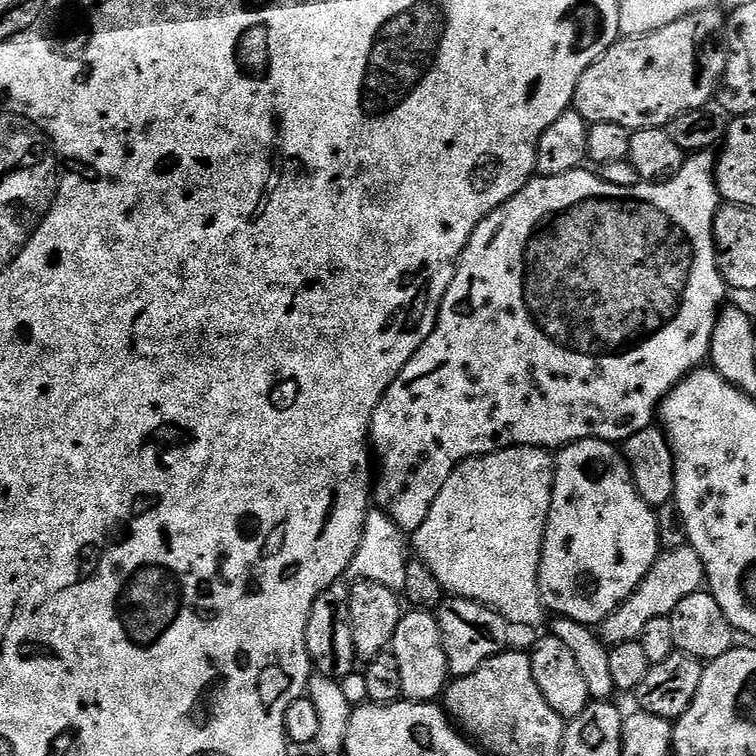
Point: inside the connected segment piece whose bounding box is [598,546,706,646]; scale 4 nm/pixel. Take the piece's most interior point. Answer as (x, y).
(678, 572)

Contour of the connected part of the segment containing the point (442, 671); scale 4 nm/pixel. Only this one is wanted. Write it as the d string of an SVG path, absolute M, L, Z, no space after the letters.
M405 611L398 622L398 630L394 630L390 651L394 658L398 658L403 699L416 704L430 704L443 697L450 683L450 673L446 650L442 646L442 630L438 630L438 622L431 611Z

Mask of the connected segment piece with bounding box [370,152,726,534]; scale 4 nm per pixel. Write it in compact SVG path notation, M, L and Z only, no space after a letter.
M697 152L689 155L684 161L682 170L678 170L678 174L674 178L663 182L641 182L629 188L624 186L610 186L610 182L606 182L595 171L587 172L586 169L587 167L581 166L566 174L554 174L553 176L537 175L535 178L529 180L525 188L518 190L518 194L514 194L514 198L510 198L505 204L494 209L476 227L474 234L468 239L466 250L460 256L459 264L456 266L454 282L450 282L450 290L446 290L446 294L442 298L438 322L434 326L430 338L426 338L426 342L422 342L422 346L414 354L414 358L410 358L410 362L406 362L406 366L398 374L398 378L394 378L394 382L386 390L382 402L378 402L378 410L374 410L372 434L370 437L370 448L374 453L374 504L379 511L386 513L406 534L416 533L422 526L422 522L426 522L426 514L430 514L430 506L434 506L434 498L438 498L438 494L442 491L442 486L446 486L446 478L450 478L452 471L462 462L473 460L476 456L488 456L491 452L500 452L503 448L559 450L565 444L573 444L579 440L607 440L609 442L623 442L628 440L634 434L638 434L638 430L646 430L647 428L653 427L654 421L658 416L660 403L664 400L665 394L679 380L683 380L685 376L690 375L694 369L701 367L708 360L708 351L710 350L710 342L714 334L714 326L720 316L720 309L725 303L724 292L726 293L724 279L720 273L719 266L716 264L716 243L714 242L714 234L712 233L714 230L716 210L722 204L722 197L716 191L716 177L714 175L716 171L716 160L714 159L713 153Z

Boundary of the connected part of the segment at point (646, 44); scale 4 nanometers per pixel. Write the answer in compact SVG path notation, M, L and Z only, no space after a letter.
M719 7L690 14L645 36L621 38L582 78L574 90L572 108L588 125L614 122L629 130L662 128L687 112L699 112L713 103L728 61L722 47L725 13Z

